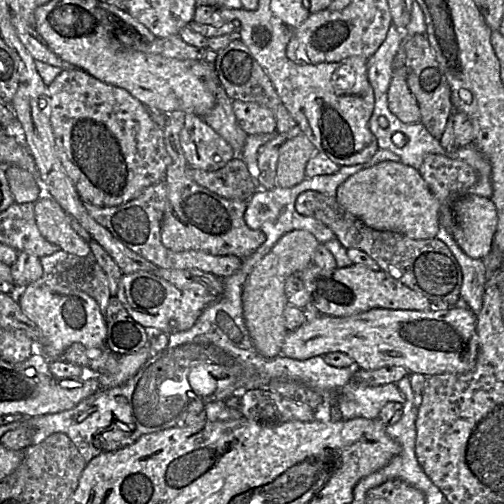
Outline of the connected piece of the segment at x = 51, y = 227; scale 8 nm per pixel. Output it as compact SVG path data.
M39 198L34 203L34 215L39 232L48 242L71 255L91 256L89 243L74 231L69 215L54 199Z

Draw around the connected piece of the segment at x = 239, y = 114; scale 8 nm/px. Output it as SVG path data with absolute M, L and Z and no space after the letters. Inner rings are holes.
M233 101L232 109L239 126L248 136L276 131L275 115L264 106L253 102Z

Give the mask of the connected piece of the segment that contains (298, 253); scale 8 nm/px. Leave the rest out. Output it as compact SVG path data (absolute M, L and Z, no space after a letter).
M294 230L285 234L249 273L242 291L245 325L257 352L265 358L281 355L287 334L283 312L289 304L285 293L286 279L299 274L313 262L319 241L309 231Z

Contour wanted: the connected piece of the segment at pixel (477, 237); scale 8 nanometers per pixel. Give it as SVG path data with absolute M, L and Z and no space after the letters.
M465 194L452 205L454 226L451 234L471 258L483 258L493 248L498 215L490 198Z

